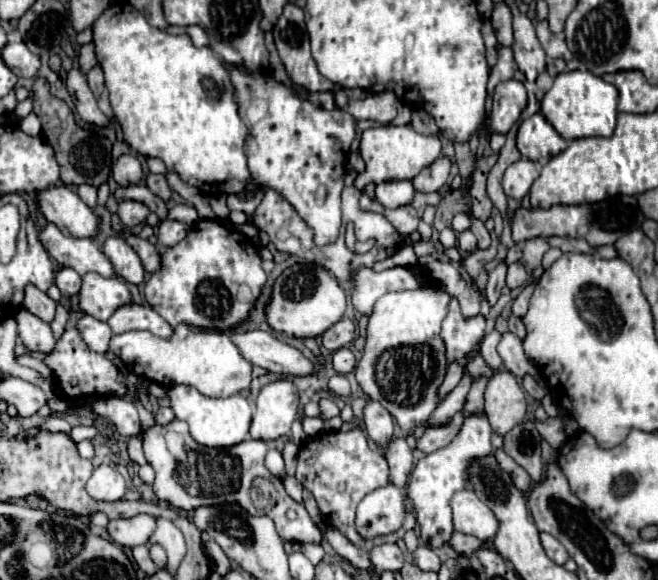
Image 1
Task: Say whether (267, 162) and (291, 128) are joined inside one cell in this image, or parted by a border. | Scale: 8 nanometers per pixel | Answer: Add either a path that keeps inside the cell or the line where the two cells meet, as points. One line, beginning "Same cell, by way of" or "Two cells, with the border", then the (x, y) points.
Same cell, by way of (262, 157), (278, 150)

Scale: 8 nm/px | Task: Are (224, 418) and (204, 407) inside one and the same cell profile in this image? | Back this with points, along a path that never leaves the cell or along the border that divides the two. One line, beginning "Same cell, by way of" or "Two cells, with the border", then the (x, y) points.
Same cell, by way of (214, 409)

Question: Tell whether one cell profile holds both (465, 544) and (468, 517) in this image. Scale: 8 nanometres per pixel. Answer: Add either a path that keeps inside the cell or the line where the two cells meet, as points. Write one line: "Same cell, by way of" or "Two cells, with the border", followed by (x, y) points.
Two cells, with the border (455, 531), (462, 532), (463, 534), (468, 534), (471, 536), (476, 536), (477, 538), (479, 538), (479, 540), (485, 541), (488, 545)

